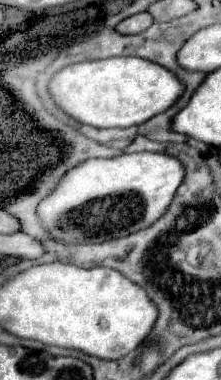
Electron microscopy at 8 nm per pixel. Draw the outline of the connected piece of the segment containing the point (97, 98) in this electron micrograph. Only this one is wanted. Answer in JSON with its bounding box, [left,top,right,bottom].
[49,57,183,129]

